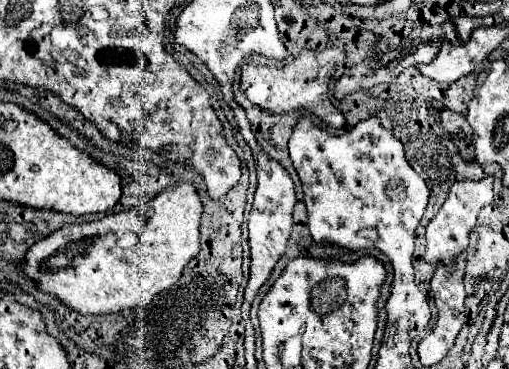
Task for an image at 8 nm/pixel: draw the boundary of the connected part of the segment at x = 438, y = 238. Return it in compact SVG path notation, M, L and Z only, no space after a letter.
M483 177L481 181L471 181L471 179L463 179L457 181L451 191L447 201L441 205L441 209L437 211L437 215L429 221L427 225L427 251L425 251L425 259L433 265L437 265L439 261L443 261L447 267L451 267L451 257L457 255L459 251L465 251L469 245L469 233L477 223L477 215L479 211L489 205L493 201L493 177Z

